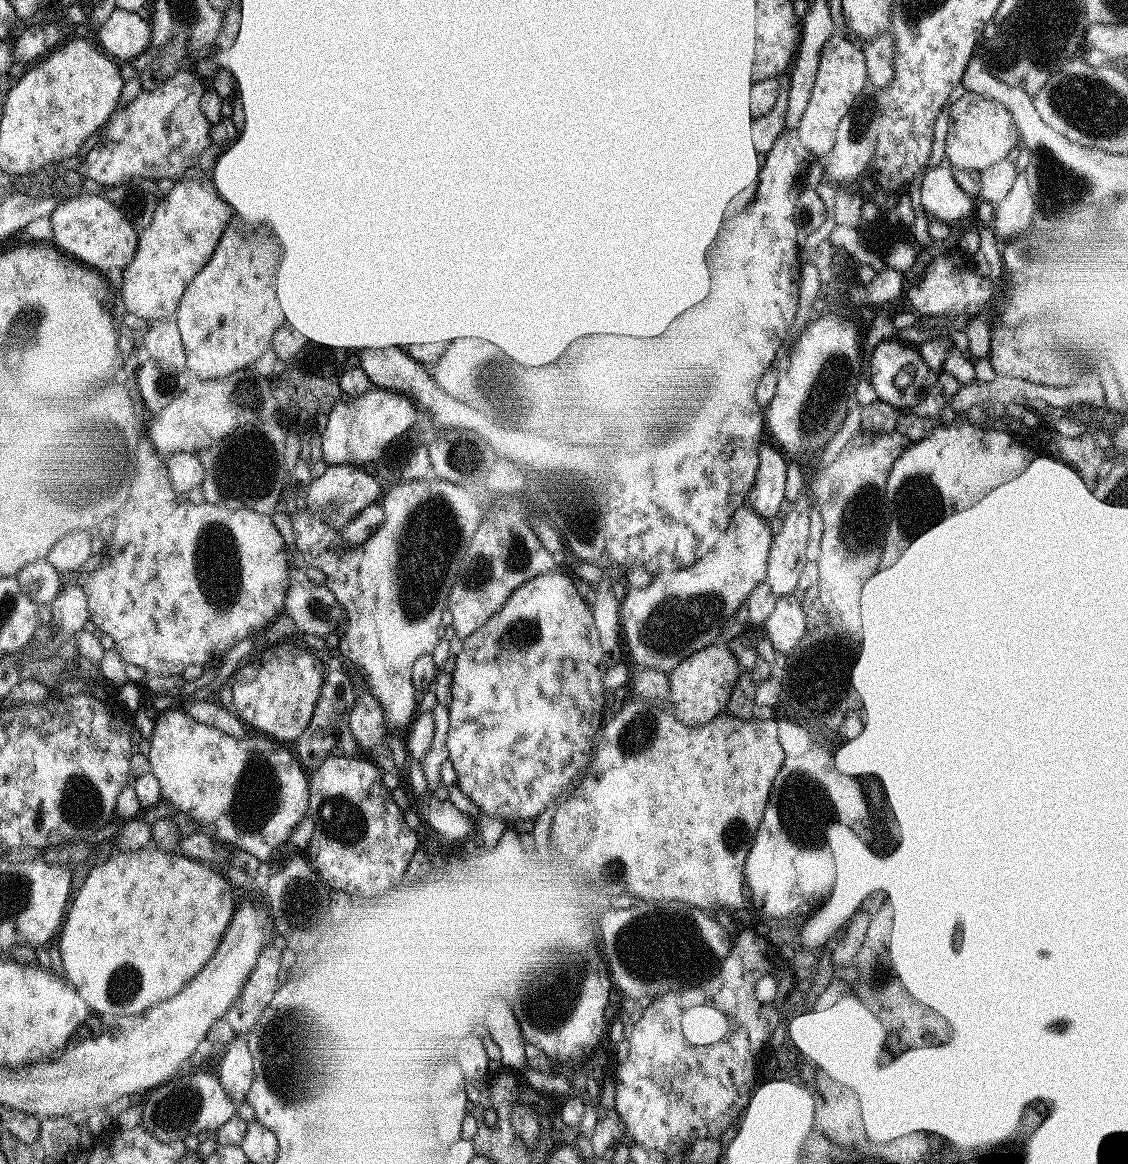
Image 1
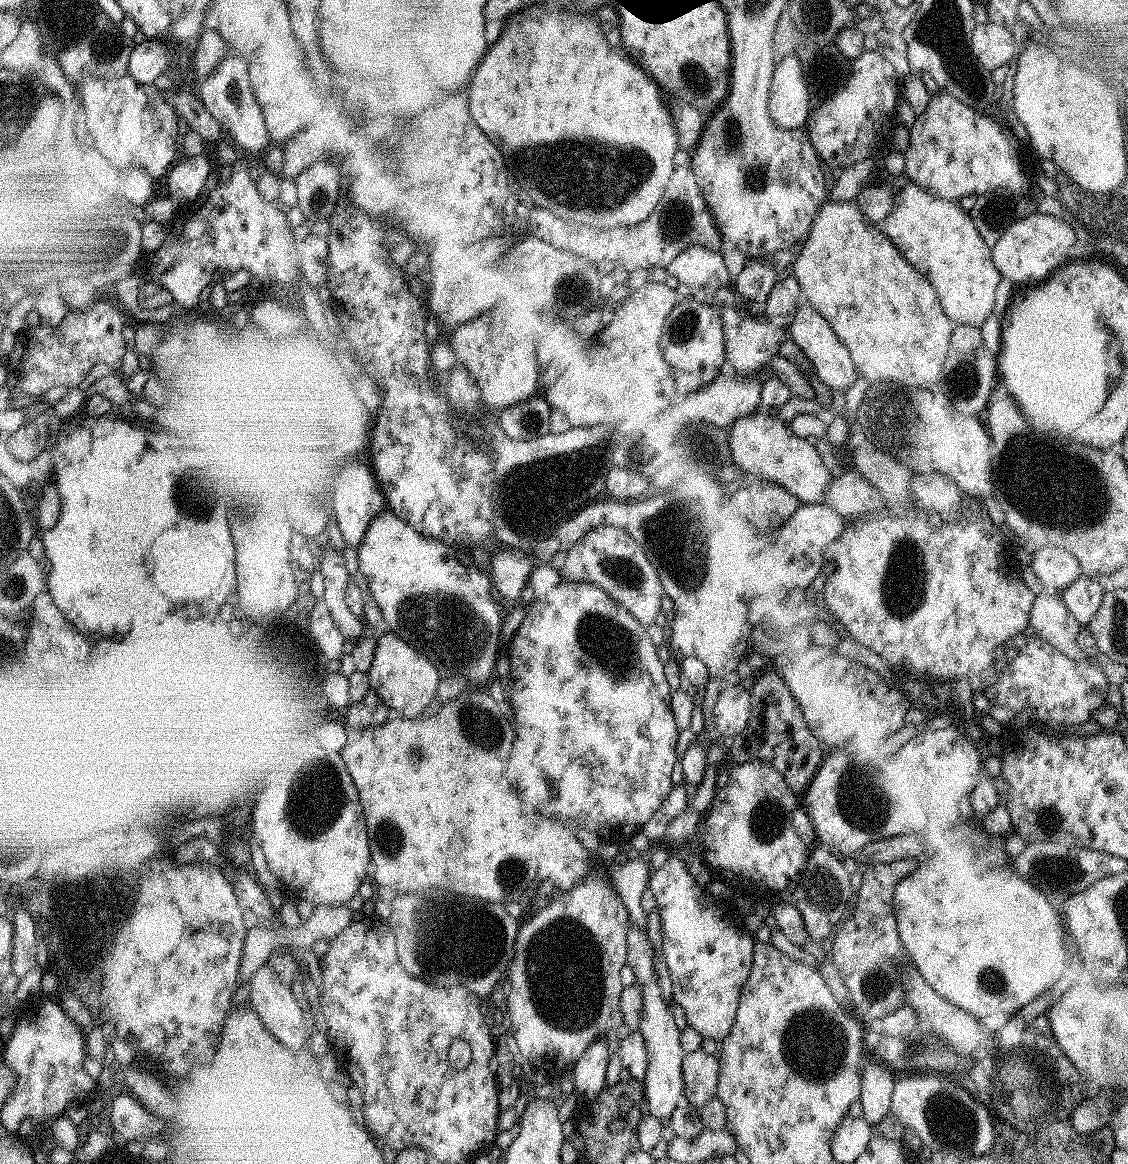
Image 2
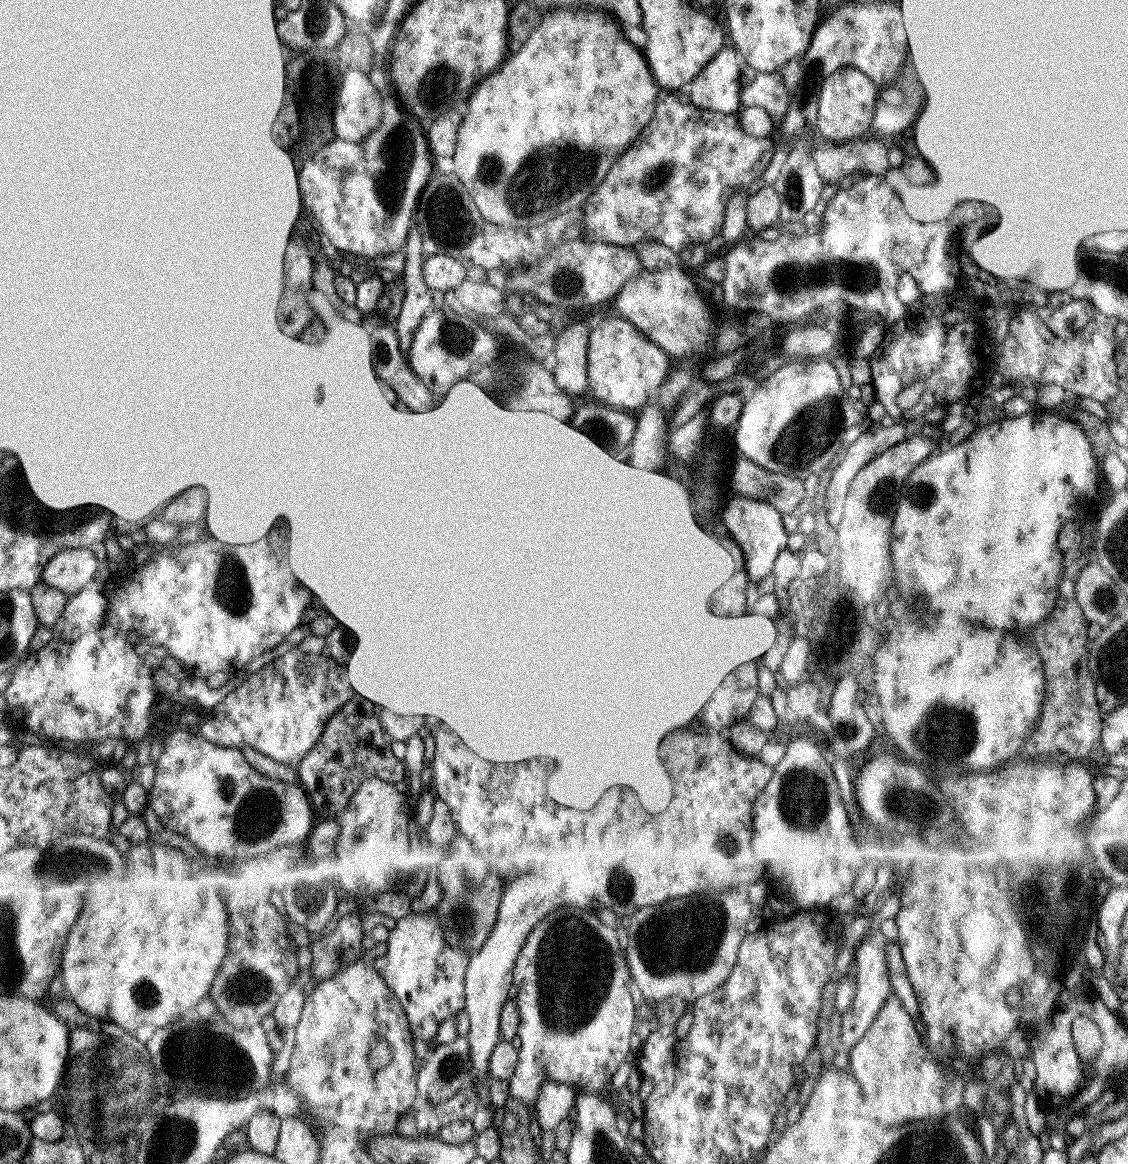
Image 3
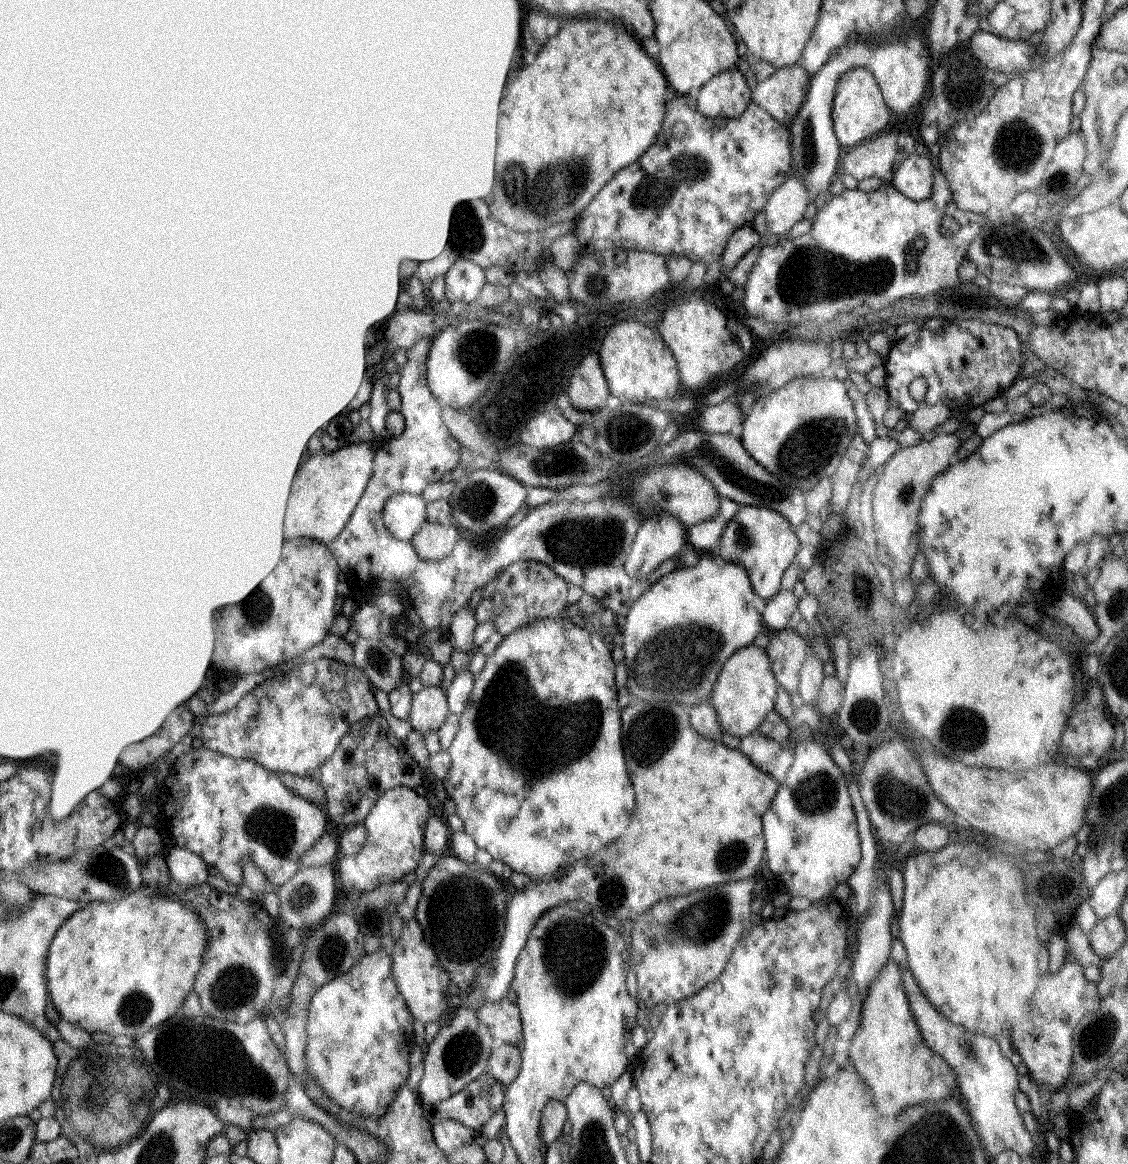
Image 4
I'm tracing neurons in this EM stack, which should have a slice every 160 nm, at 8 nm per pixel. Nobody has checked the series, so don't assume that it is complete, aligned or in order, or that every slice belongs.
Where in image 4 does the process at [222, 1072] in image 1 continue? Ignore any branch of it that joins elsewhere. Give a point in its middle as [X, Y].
[263, 1148]

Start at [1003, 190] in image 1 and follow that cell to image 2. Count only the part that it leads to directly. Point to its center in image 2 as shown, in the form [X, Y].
[104, 177]

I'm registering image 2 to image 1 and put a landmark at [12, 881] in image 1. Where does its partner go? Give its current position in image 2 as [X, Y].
[1121, 888]

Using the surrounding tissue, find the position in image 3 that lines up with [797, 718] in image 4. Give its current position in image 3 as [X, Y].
[788, 718]

